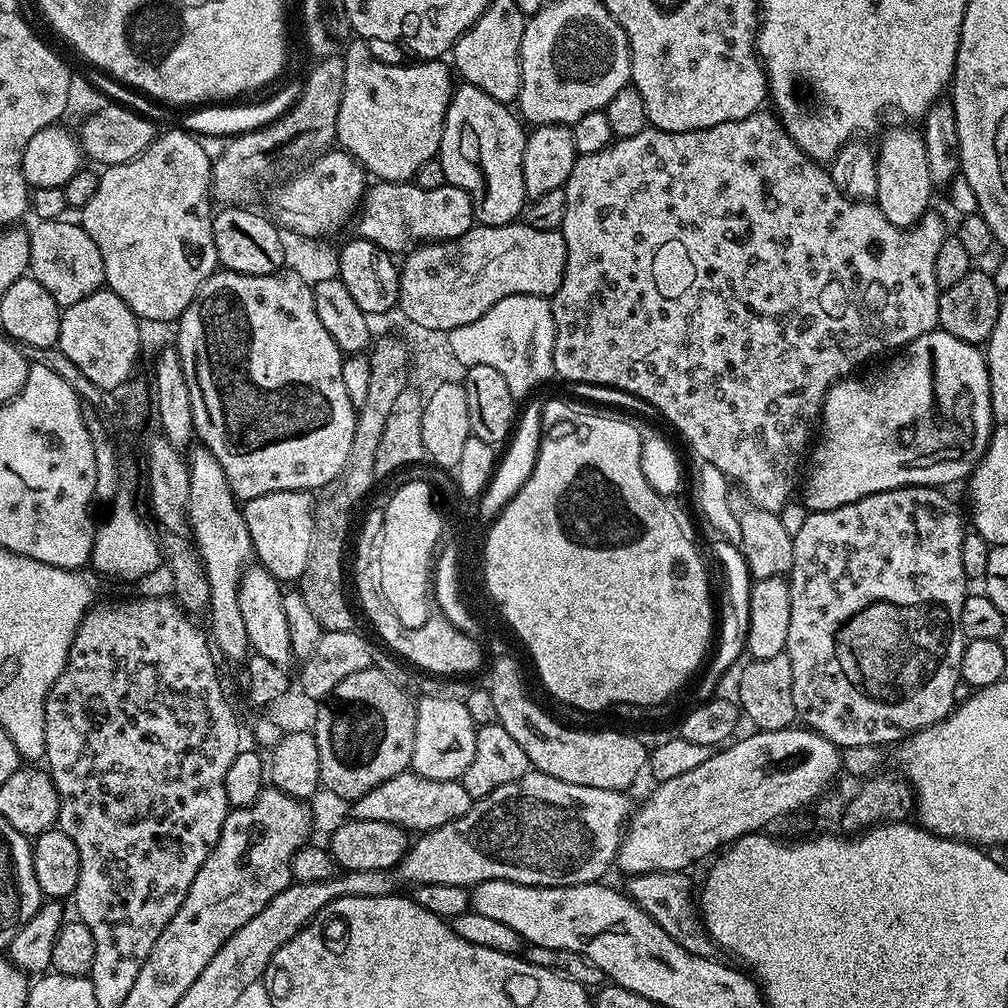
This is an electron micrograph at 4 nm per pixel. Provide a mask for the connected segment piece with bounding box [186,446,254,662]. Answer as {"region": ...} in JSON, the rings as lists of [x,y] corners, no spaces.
{"region":[[[203,446],[189,447],[186,459],[188,462],[188,526],[195,551],[199,555],[201,564],[204,565],[204,576],[210,586],[210,602],[206,609],[208,620],[212,623],[210,643],[221,657],[224,655],[228,660],[244,662],[250,655],[250,645],[246,638],[246,626],[242,623],[242,609],[238,606],[238,586],[244,576],[245,568],[249,567],[254,556],[250,530],[246,530],[241,505],[229,490],[226,476],[222,474],[222,466],[218,466],[218,460],[210,454],[210,450]]]}

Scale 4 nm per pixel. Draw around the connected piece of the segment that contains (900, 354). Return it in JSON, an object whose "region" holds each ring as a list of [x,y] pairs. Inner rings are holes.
{"region":[[[933,330],[914,338],[903,349],[897,351],[891,357],[885,368],[880,368],[877,372],[872,372],[869,376],[864,374],[853,374],[845,376],[843,380],[832,385],[832,389],[824,396],[824,404],[820,408],[820,418],[818,421],[818,439],[810,452],[810,463],[806,468],[808,481],[803,481],[804,504],[808,512],[825,512],[826,510],[838,510],[838,506],[846,506],[850,502],[858,502],[867,496],[873,496],[886,490],[895,488],[915,488],[917,486],[948,486],[944,484],[956,484],[967,481],[976,465],[984,456],[984,451],[988,448],[988,439],[992,437],[992,391],[990,390],[990,378],[988,377],[988,361],[985,353],[975,344],[967,344],[954,334],[943,330]]]}

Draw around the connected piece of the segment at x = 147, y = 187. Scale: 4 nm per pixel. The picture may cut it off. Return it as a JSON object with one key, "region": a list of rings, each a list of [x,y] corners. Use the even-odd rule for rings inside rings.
{"region":[[[180,126],[175,128],[173,132],[161,131],[156,139],[150,142],[150,146],[146,146],[146,150],[134,157],[130,162],[105,167],[99,173],[100,181],[98,182],[98,190],[94,190],[94,198],[90,198],[90,202],[86,202],[86,206],[79,209],[78,212],[80,227],[86,230],[86,234],[90,234],[90,238],[94,238],[94,246],[98,246],[98,254],[102,254],[104,282],[107,291],[118,294],[118,298],[122,298],[122,302],[126,302],[126,306],[130,306],[130,310],[135,316],[140,317],[141,321],[144,322],[148,322],[148,320],[179,321],[180,315],[188,309],[190,302],[196,297],[196,292],[218,268],[216,247],[214,246],[214,230],[212,229],[214,215],[214,207],[212,208],[212,204],[214,205],[212,197],[212,165],[214,160],[211,155],[208,157],[207,150],[199,144],[201,141],[193,133],[185,131]]]}

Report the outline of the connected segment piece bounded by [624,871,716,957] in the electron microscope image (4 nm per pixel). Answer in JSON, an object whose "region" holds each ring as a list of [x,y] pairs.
{"region":[[[652,871],[629,877],[624,886],[625,893],[648,916],[654,918],[658,926],[670,935],[684,950],[689,950],[699,957],[713,957],[716,952],[715,943],[703,927],[703,919],[699,915],[692,884],[684,872]]]}

